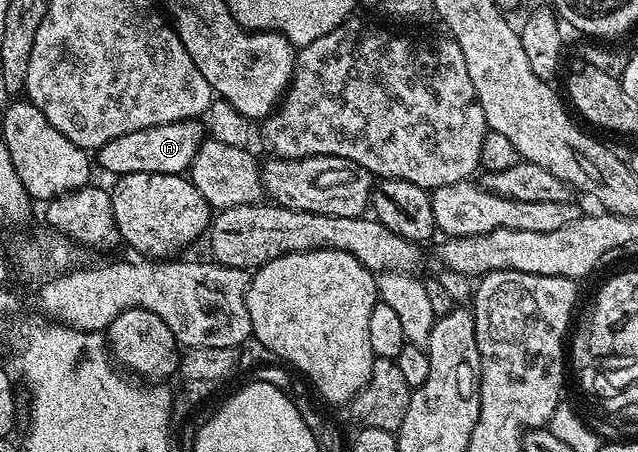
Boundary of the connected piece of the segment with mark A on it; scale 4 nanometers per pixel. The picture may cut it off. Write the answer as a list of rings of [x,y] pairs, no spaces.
[[[186,118],[182,122],[156,124],[152,128],[140,128],[140,132],[128,132],[108,144],[98,147],[96,162],[113,176],[123,174],[180,174],[185,175],[194,163],[196,152],[204,141],[204,126],[201,121]]]

